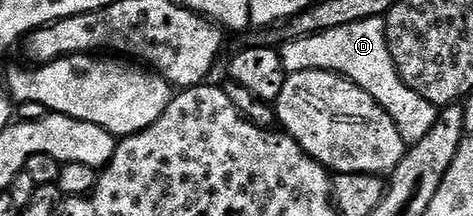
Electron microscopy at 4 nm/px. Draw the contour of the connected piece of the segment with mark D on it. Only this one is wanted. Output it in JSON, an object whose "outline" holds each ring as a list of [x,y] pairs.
{"outline":[[[384,18],[358,20],[358,24],[342,24],[342,28],[330,28],[326,32],[311,34],[305,38],[294,38],[279,47],[282,68],[288,74],[303,70],[325,70],[349,78],[362,92],[366,92],[394,120],[402,140],[411,144],[422,140],[434,128],[438,108],[430,100],[418,96],[414,88],[406,88],[386,40]]]}

